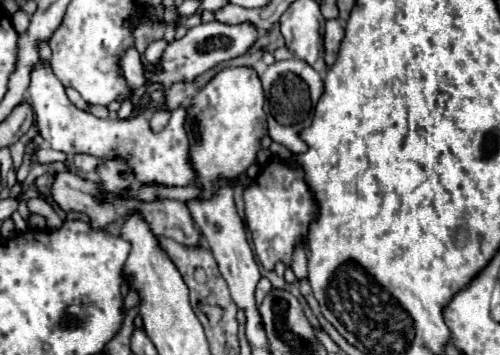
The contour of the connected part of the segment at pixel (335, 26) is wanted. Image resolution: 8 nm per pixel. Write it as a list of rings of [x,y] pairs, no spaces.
[[[328,20],[326,32],[324,32],[324,52],[326,52],[326,64],[328,66],[332,66],[336,62],[342,38],[344,38],[344,28],[342,28],[340,20]]]

